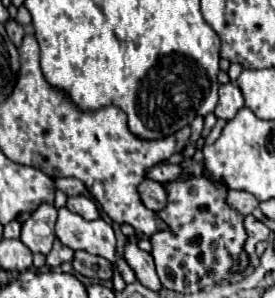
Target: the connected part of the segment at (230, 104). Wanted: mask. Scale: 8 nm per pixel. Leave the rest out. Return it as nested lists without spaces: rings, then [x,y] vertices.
[[[228,82],[228,84],[222,84],[220,86],[220,100],[218,100],[218,106],[214,110],[214,114],[218,118],[224,118],[224,120],[230,120],[234,118],[234,114],[244,106],[244,96],[240,92],[240,88],[234,84],[234,82]]]

